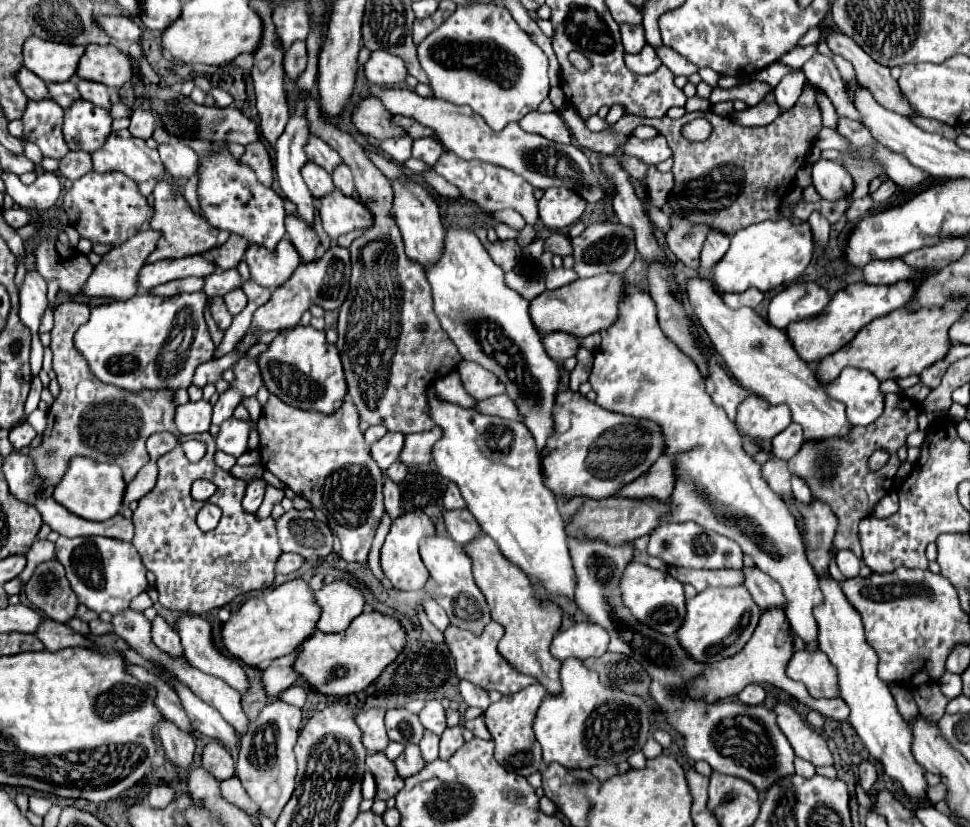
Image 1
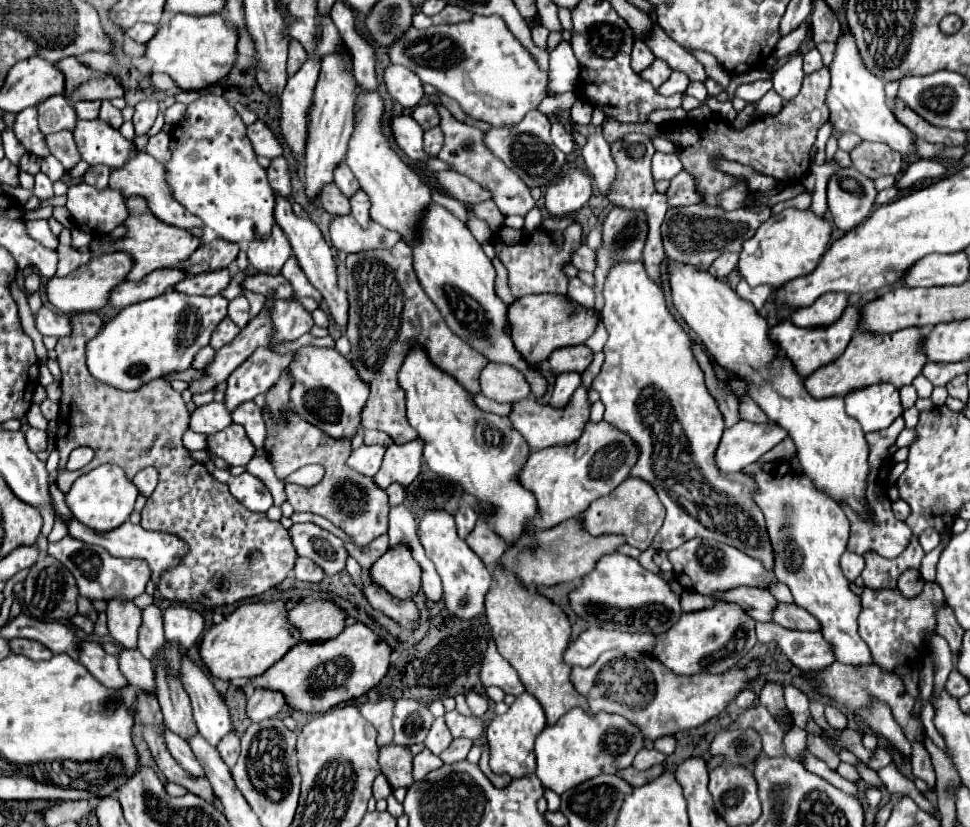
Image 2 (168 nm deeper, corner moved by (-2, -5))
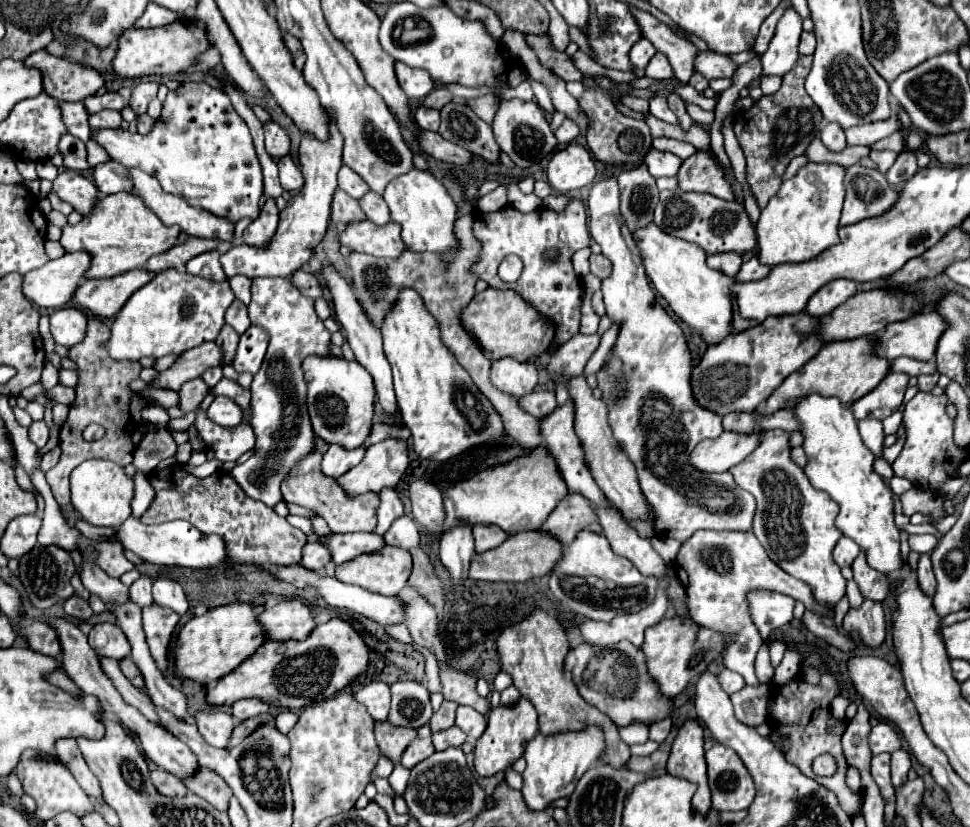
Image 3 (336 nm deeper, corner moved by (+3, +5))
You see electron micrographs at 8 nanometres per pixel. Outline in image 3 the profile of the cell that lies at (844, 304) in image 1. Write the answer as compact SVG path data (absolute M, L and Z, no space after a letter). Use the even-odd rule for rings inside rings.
M805 311L793 315L767 317L761 325L729 335L725 341L711 345L701 363L693 369L691 387L701 407L727 415L759 407L785 377L801 369L825 345L821 337L821 321Z

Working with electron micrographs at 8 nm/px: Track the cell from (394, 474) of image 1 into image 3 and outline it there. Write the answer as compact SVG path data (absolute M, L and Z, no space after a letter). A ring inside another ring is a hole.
M383 489L379 493L379 497L381 497L381 505L377 509L379 523L375 527L375 533L377 535L383 535L391 527L391 523L397 517L401 517L405 511L403 511L403 503L401 503L401 499L399 499L399 495L397 495L395 489Z

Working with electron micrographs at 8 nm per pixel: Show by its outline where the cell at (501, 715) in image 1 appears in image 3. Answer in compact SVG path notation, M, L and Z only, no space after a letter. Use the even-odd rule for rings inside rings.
M519 697L519 701L513 703L513 705L499 705L499 707L491 709L487 729L475 745L475 771L481 777L489 777L489 775L495 775L499 771L505 771L519 757L523 757L527 741L537 731L539 731L537 711L535 711L533 705L529 705L529 701L525 697Z

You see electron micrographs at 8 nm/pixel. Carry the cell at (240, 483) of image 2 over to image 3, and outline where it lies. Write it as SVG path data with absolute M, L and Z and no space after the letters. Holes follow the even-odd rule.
M259 277L251 285L253 299L249 303L249 319L269 333L269 349L259 373L251 385L251 427L257 435L255 455L235 465L229 473L237 485L251 497L269 507L281 501L281 479L307 453L313 451L313 431L305 405L305 379L301 361L307 355L327 355L331 333L313 309L313 299L301 295L283 277ZM281 457L281 461L277 459Z

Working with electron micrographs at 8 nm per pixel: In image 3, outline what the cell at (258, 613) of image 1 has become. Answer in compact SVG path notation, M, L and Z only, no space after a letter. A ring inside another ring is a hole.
M229 603L213 607L205 615L187 621L179 631L175 645L175 671L179 677L193 679L201 685L211 685L239 667L265 641L267 633L263 633L263 625L259 625L253 603Z

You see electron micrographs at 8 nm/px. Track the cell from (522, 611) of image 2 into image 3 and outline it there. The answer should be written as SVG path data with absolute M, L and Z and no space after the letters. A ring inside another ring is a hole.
M533 609L523 621L503 629L497 637L497 653L501 671L513 677L513 685L519 689L523 697L527 697L539 713L539 731L541 733L559 733L563 729L581 729L587 723L601 725L607 735L607 751L603 761L613 767L623 767L631 757L629 745L625 745L619 737L617 725L593 705L587 705L583 697L579 697L575 683L571 683L571 675L563 671L563 659L569 653L569 641L563 625L555 615L549 615L543 609Z

